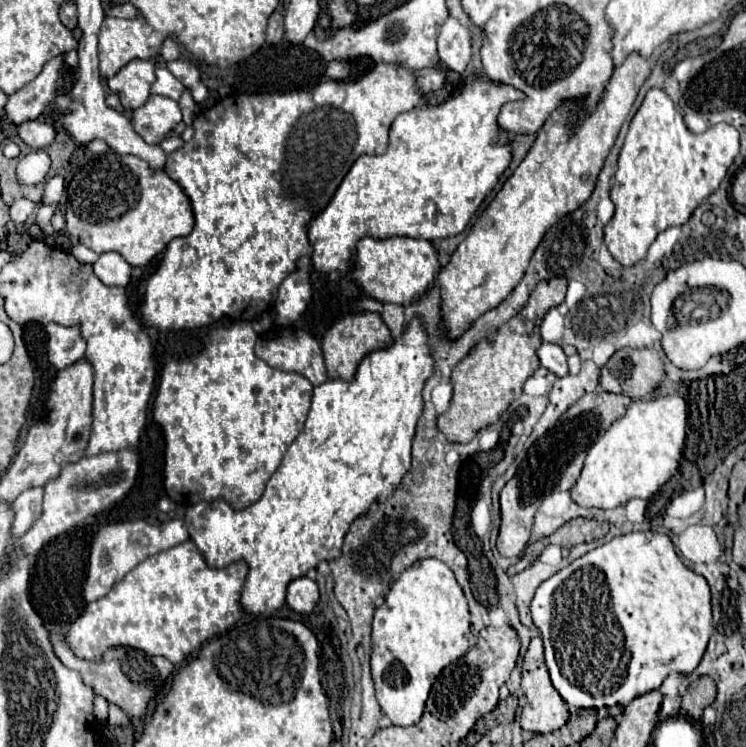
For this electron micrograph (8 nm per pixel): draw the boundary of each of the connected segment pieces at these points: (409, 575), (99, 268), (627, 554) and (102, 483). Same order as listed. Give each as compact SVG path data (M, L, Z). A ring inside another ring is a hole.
M419 559L409 569L405 569L391 585L385 603L375 611L371 639L373 639L371 673L377 689L377 701L383 713L391 719L393 725L401 727L415 725L423 715L425 701L437 675L443 671L443 667L457 661L469 651L467 597L459 587L453 571L439 559Z
M101 253L93 263L93 273L105 285L125 287L131 279L131 265L119 253Z
M635 531L635 533L613 537L605 545L585 553L583 557L575 559L571 565L567 565L559 573L555 573L551 579L547 579L537 589L537 593L535 593L533 601L531 601L531 619L537 625L537 629L541 631L541 639L545 643L545 659L547 659L547 667L549 667L553 687L559 691L559 695L563 697L563 701L569 707L579 707L579 709L601 709L601 707L611 707L611 705L627 707L635 697L659 689L669 673L675 671L675 673L681 673L681 675L689 675L699 665L699 661L701 661L711 634L715 629L711 593L709 593L709 585L705 581L705 577L697 575L691 569L687 569L681 563L681 559L677 557L671 539L665 533L655 533L655 531ZM615 625L619 625L619 633L623 633L623 645L627 645L627 653L631 653L631 661L627 661L627 665L623 665L623 669L627 669L627 677L623 677L623 685L619 685L619 689L615 689Z
M119 449L91 457L85 455L75 463L67 463L61 469L61 473L43 487L45 501L41 519L33 525L33 529L27 535L15 539L15 543L19 543L27 555L37 553L53 537L65 533L67 529L83 523L87 517L97 515L103 509L111 507L113 503L121 501L135 487L137 473L139 473L137 449Z

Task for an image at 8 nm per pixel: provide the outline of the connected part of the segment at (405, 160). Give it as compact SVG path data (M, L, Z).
M475 73L463 87L455 89L445 103L437 107L415 107L413 111L401 113L389 129L389 149L383 155L361 155L343 177L327 207L309 221L307 237L313 245L313 269L323 275L335 271L343 275L349 273L353 269L357 243L363 237L389 239L403 235L437 241L459 235L511 161L511 147L493 143L493 139L503 133L497 125L497 113L507 101L517 101L521 97L523 93L515 87L491 83L483 73Z

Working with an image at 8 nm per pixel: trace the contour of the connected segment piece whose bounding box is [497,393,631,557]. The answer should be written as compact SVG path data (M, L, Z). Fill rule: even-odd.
M589 393L581 397L573 407L569 407L557 425L549 429L531 449L529 449L529 461L527 467L519 467L519 473L503 487L500 492L501 523L499 539L497 539L497 551L503 557L519 557L527 541L531 537L533 517L537 507L529 507L535 501L549 495L555 487L571 489L579 477L579 471L583 467L583 459L587 451L591 449L597 435L601 435L605 429L611 427L613 421L623 417L627 411L631 399L627 395L615 395L615 393Z

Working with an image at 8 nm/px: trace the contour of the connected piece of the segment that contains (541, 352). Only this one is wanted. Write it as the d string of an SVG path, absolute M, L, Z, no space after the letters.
M543 343L537 349L539 361L545 369L549 369L551 373L555 373L557 377L565 377L569 373L567 369L567 355L563 353L561 345L551 345L551 343Z

